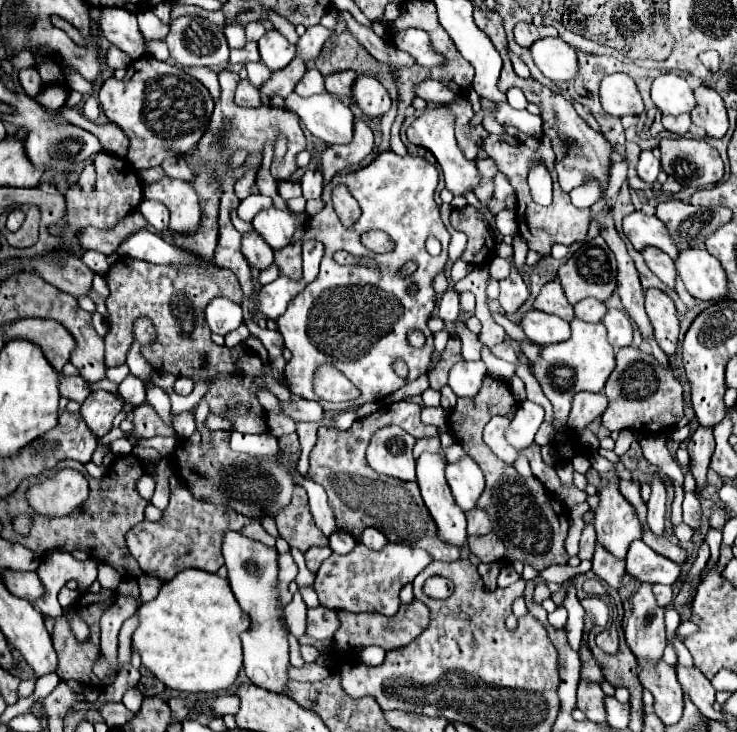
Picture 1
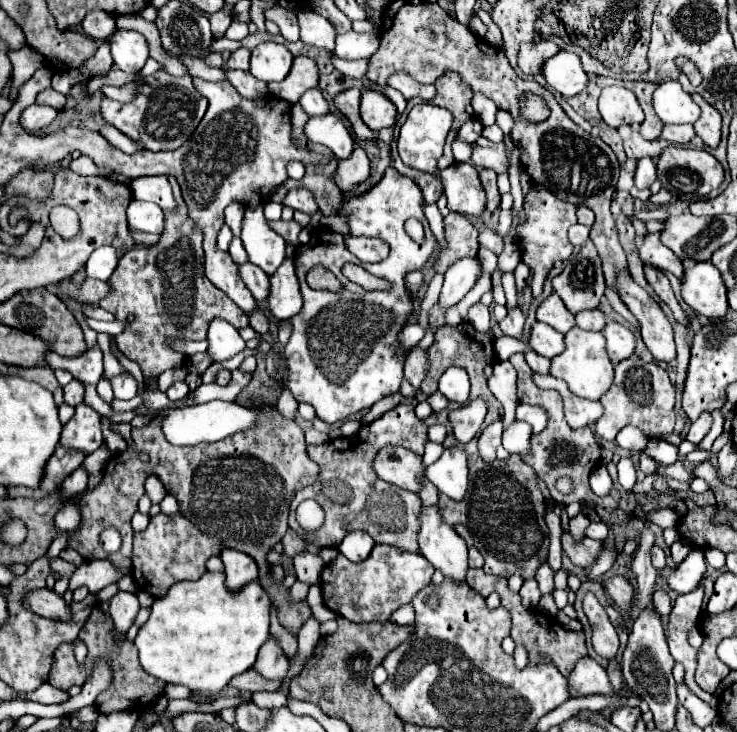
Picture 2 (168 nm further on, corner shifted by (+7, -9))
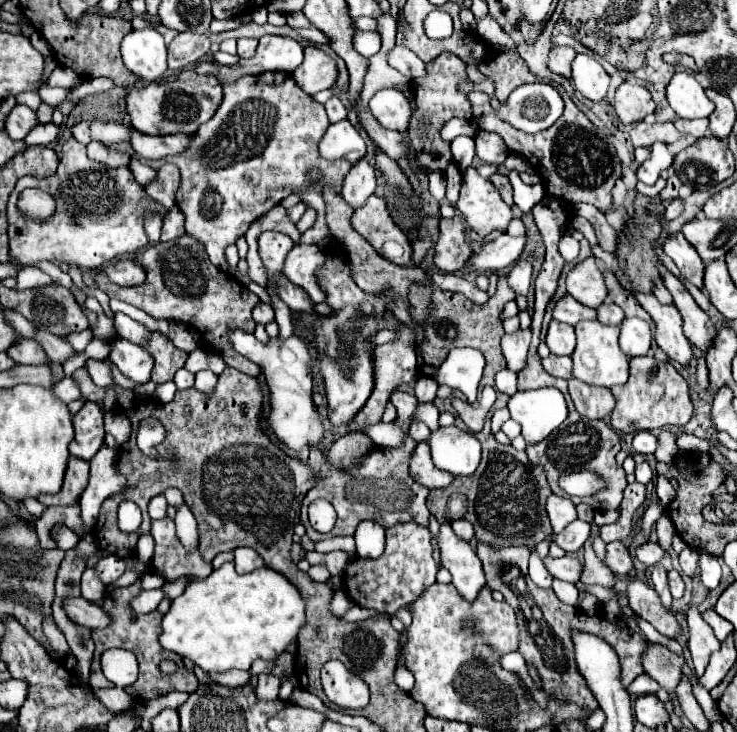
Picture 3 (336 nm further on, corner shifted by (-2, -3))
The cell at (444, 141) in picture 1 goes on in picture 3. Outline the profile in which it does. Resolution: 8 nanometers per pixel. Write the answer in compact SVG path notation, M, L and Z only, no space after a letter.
M473 166L465 172L457 210L463 214L467 226L481 238L487 238L493 230L507 230L513 220L513 212L497 194L497 188Z

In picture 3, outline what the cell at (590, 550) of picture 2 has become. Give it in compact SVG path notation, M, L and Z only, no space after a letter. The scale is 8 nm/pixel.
M623 542L607 544L605 562L611 568L611 572L617 572L619 576L629 576L633 572L633 560L631 560L629 548Z

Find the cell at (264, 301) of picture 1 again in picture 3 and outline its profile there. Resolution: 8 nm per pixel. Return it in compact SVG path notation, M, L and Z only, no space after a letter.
M295 246L285 262L285 276L301 286L313 302L323 302L325 292L317 286L317 270L321 270L321 262L325 262L325 252L313 246Z

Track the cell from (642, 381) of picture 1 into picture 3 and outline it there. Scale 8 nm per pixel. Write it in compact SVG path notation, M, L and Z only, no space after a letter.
M653 356L631 358L629 380L623 386L613 388L617 406L611 414L611 426L617 432L633 434L641 430L655 430L663 426L685 426L693 416L693 404L685 378L669 362L657 362Z

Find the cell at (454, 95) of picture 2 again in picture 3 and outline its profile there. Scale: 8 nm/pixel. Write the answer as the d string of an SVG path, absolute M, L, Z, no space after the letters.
M439 54L433 62L427 64L427 74L425 78L415 78L411 82L411 88L415 90L415 100L417 100L417 112L413 114L413 124L417 126L421 122L421 114L429 112L429 138L435 138L433 132L443 126L449 118L467 118L471 120L471 104L467 102L467 96L457 90L457 84L461 78L467 78L465 74L465 62L457 58L455 54Z

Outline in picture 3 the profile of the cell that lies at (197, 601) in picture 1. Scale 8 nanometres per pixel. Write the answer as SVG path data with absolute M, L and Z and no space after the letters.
M225 562L219 570L213 570L205 580L195 580L179 598L173 600L169 612L163 616L163 634L161 634L159 640L161 640L163 648L177 652L181 658L189 658L191 662L195 662L197 666L201 666L205 672L225 672L225 670L233 670L233 668L249 670L251 664L257 658L261 658L261 660L275 660L279 654L283 654L287 650L287 646L297 640L297 634L305 626L305 622L307 622L307 616L305 616L305 598L301 596L301 592L287 578L283 578L283 574L277 574L275 570L269 570L267 566L261 566L261 568L253 570L251 574L241 576L241 574L235 572L235 564L233 562Z

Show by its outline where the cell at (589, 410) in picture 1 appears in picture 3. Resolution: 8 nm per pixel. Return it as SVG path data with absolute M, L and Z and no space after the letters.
M577 378L569 380L569 394L571 400L575 402L577 412L589 420L607 418L615 408L615 396L611 394L609 388L591 386Z

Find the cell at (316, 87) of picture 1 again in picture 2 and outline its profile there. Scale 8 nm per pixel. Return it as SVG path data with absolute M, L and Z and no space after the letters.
M310 88L308 92L304 92L302 98L298 100L298 104L302 106L302 110L308 116L320 116L320 114L328 112L328 102L324 100L324 96L318 88Z

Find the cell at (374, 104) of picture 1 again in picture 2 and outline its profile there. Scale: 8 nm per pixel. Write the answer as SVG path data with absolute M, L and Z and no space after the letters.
M364 90L360 102L360 116L364 124L378 132L382 128L390 128L396 122L396 106L376 90Z

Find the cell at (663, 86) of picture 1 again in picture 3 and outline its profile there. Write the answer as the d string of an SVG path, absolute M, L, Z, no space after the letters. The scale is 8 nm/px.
M679 70L671 78L667 86L667 100L679 118L707 118L715 110L705 88L687 70Z

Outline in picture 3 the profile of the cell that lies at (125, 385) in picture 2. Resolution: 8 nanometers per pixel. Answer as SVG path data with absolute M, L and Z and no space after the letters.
M117 338L111 342L111 354L109 360L131 380L145 384L151 378L151 370L153 370L153 358L151 354L141 348L135 346L123 338Z

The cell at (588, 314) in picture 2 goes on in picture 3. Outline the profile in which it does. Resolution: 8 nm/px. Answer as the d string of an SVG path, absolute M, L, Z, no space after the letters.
M603 302L599 308L597 308L597 318L601 324L609 324L609 326L619 326L623 320L625 320L625 312L613 304L613 302Z

